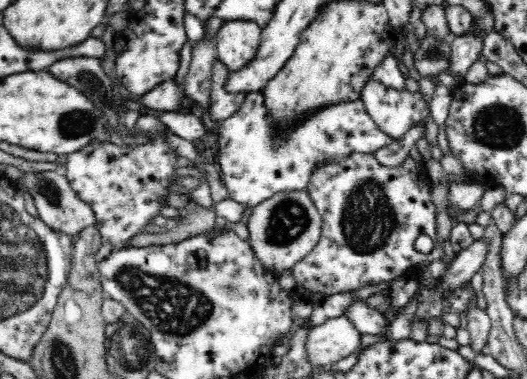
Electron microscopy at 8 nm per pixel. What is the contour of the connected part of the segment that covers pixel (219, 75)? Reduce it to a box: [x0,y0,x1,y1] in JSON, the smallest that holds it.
[207,59,245,122]

